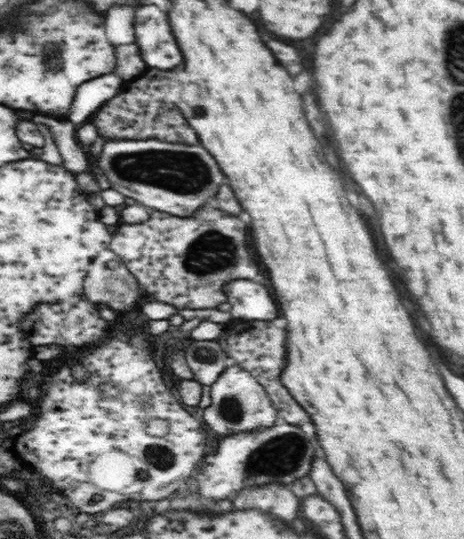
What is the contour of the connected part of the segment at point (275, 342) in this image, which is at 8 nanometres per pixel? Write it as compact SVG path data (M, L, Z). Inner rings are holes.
M250 322L250 324L246 324L246 328L240 328L240 324L238 324L238 328L232 326L228 330L226 344L228 346L224 350L228 350L227 356L234 358L237 365L253 374L254 378L264 387L273 407L276 409L278 420L286 421L296 426L300 426L302 422L310 420L306 410L302 406L298 406L294 397L278 379L278 374L282 372L284 360L286 360L286 346L284 346L286 344L286 332L282 328L276 328L274 322Z

